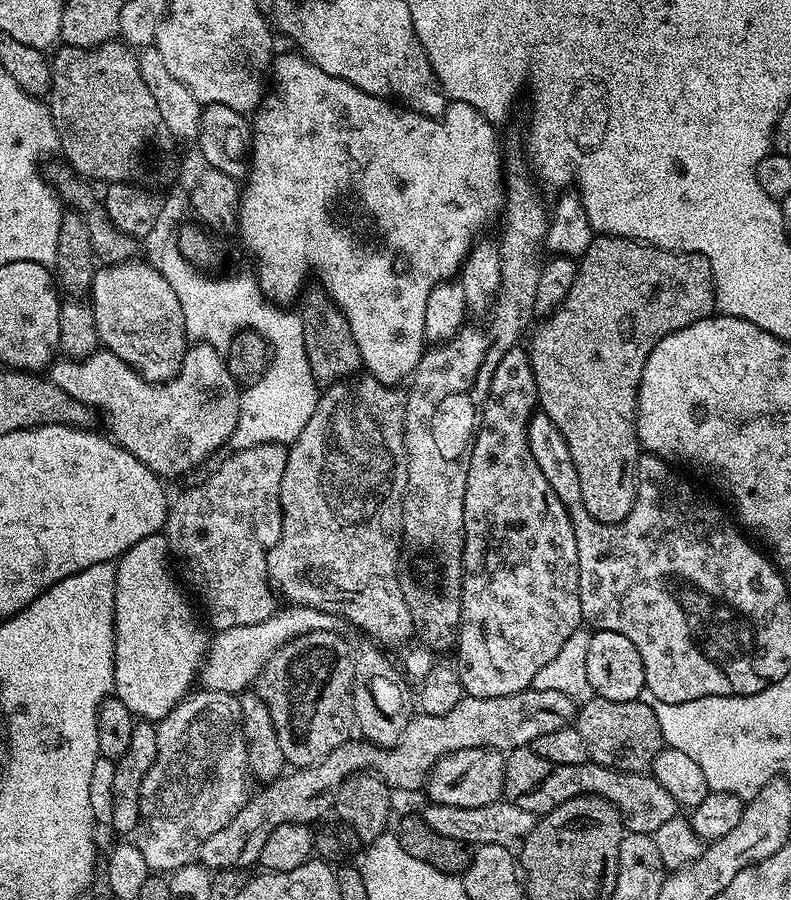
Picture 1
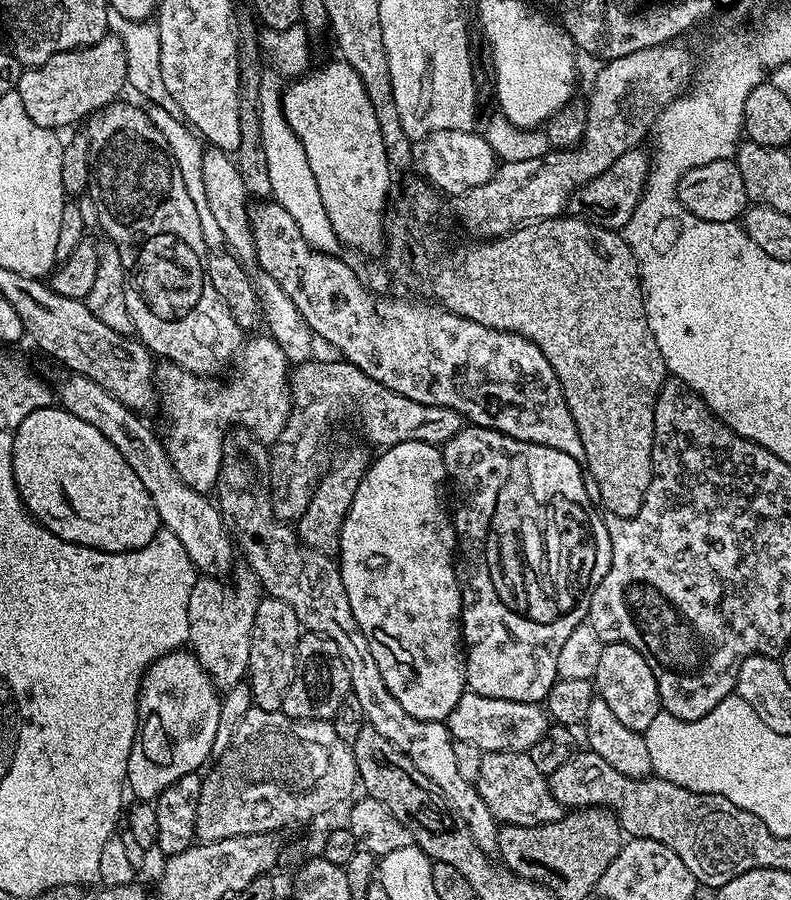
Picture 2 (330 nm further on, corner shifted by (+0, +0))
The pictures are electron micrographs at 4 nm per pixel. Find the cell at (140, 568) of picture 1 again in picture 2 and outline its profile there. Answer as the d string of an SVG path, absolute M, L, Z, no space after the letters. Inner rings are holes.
M177 650L159 656L144 671L140 679L140 697L136 699L136 740L130 750L128 759L128 779L126 788L129 793L136 795L140 802L155 801L157 796L166 790L178 778L191 772L200 772L208 756L213 755L214 734L218 730L218 710L221 699L218 689L212 683L207 670L201 666L200 661L188 650Z

